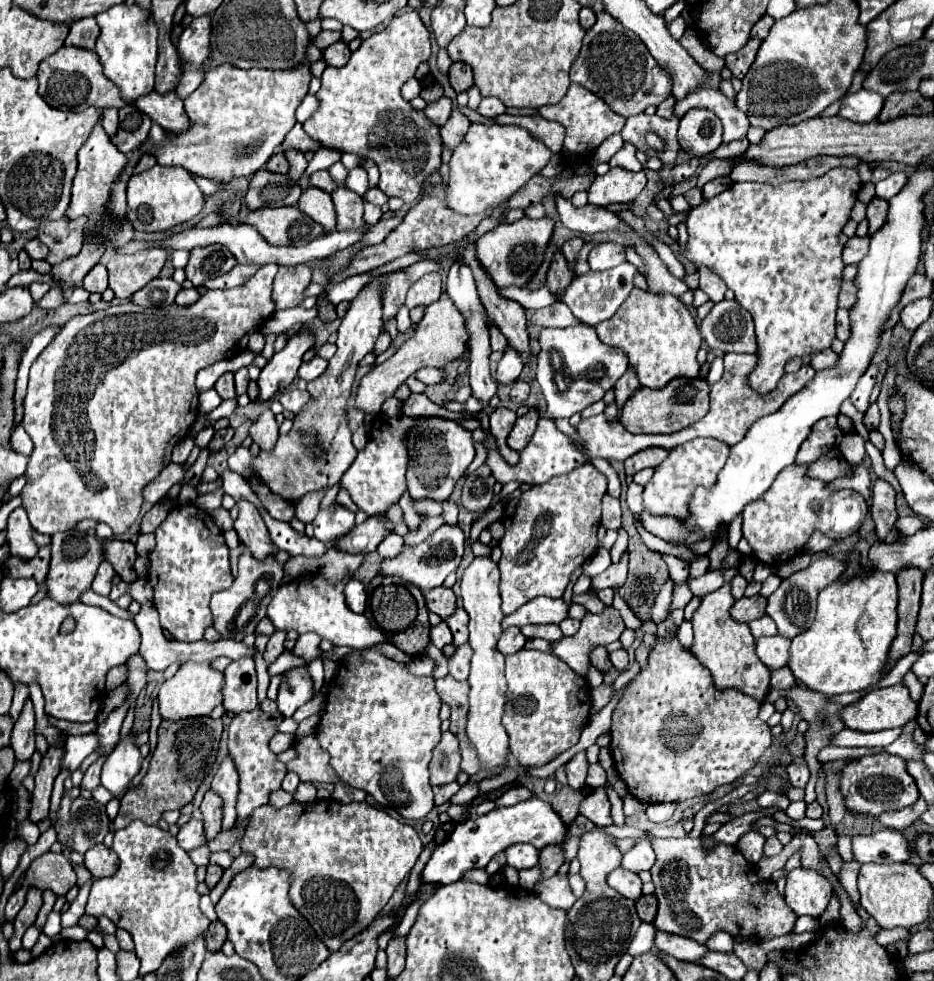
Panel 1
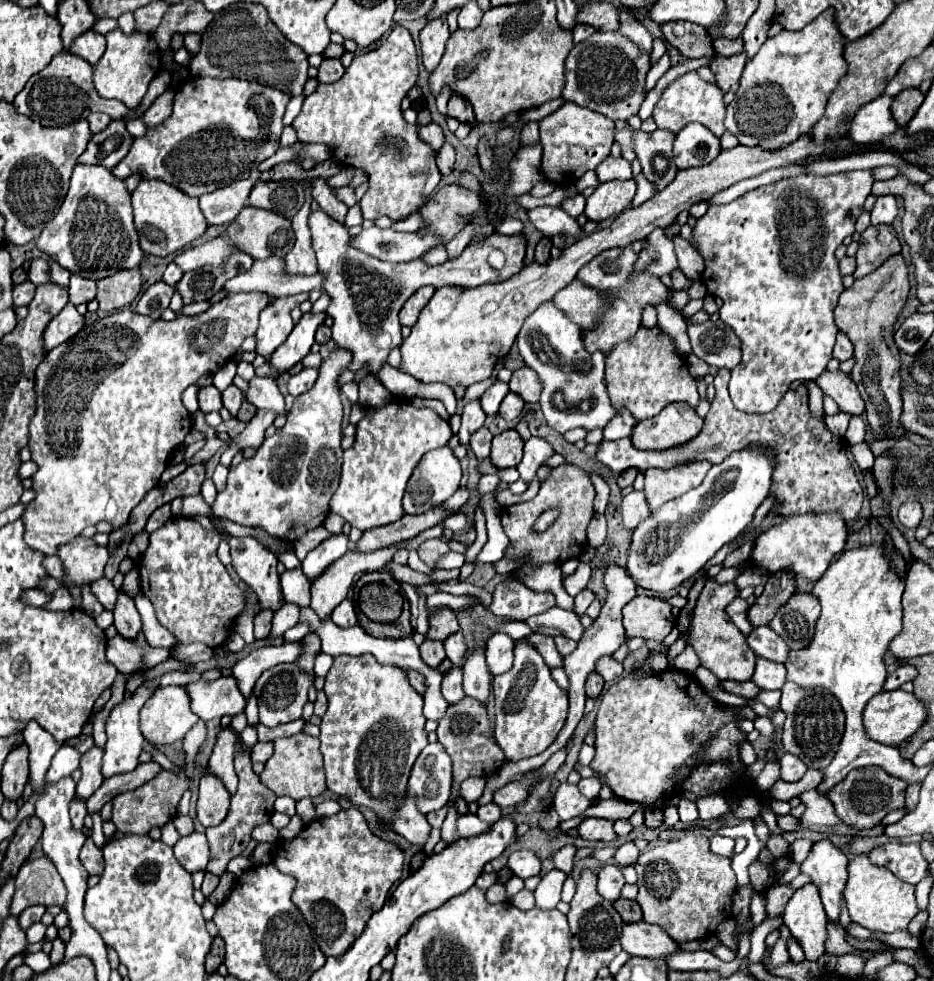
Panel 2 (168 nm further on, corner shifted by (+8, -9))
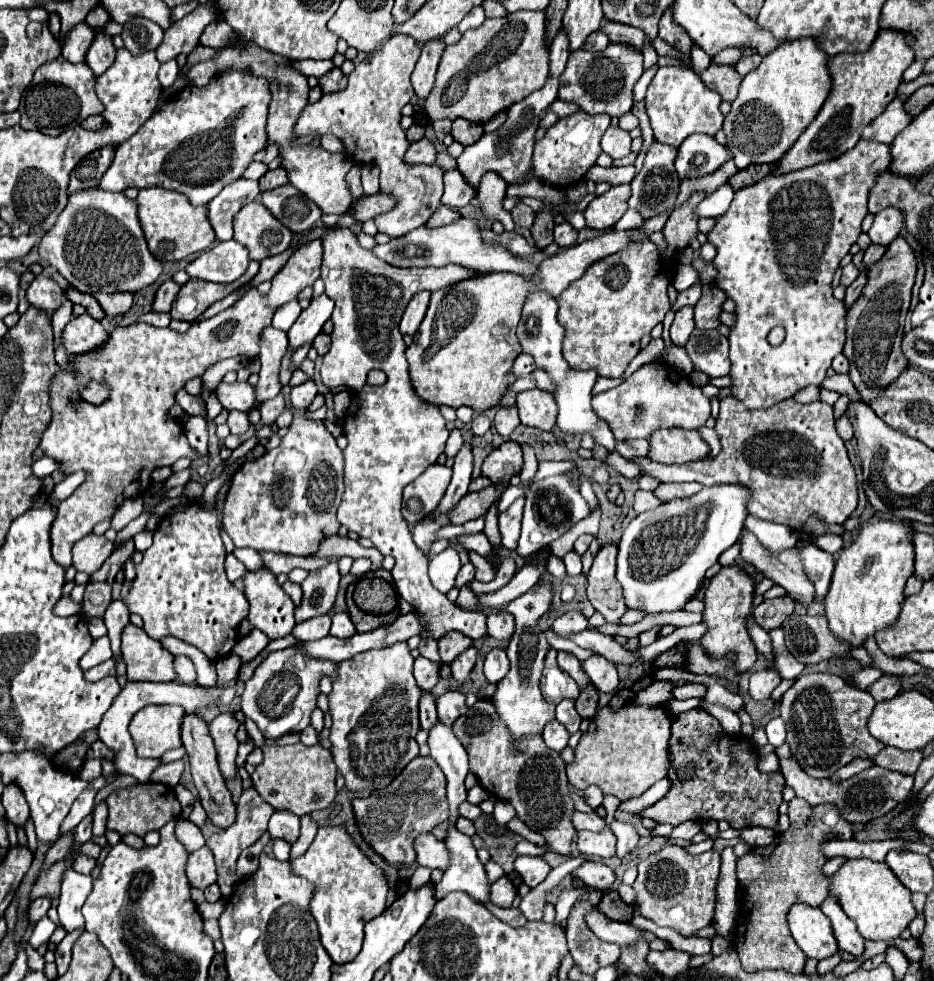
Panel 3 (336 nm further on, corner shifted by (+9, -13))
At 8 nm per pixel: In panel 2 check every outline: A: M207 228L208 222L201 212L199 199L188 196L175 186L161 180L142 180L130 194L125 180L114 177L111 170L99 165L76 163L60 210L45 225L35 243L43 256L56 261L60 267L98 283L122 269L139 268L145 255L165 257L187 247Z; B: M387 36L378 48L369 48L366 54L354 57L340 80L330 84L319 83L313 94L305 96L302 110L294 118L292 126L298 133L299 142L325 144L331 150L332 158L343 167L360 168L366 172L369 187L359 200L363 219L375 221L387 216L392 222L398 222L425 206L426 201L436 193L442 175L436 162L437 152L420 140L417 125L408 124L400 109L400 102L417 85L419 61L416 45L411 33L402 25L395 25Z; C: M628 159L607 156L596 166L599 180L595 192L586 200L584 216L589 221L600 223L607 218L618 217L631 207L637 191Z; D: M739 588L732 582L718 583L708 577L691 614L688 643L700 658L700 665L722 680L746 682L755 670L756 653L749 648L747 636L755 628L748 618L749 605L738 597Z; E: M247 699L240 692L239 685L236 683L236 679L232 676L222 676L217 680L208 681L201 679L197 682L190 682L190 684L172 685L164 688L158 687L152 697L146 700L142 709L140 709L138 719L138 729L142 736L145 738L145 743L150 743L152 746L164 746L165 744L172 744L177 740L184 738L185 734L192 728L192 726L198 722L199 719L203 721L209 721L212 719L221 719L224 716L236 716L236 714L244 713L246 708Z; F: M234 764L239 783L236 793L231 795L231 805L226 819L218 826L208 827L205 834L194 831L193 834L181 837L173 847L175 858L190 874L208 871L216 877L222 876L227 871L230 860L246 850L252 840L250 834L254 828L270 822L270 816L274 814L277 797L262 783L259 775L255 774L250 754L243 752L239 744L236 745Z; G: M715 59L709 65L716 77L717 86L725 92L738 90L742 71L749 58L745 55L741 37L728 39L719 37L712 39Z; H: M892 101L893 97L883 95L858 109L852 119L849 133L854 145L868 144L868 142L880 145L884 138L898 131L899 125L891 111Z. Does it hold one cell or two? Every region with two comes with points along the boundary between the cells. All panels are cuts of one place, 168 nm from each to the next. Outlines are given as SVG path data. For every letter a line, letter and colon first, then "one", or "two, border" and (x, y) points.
A: two, border (131, 194), (130, 202), (133, 224), (138, 234), (139, 245), (145, 254)
B: one
C: two, border (632, 179), (611, 180), (599, 183)
D: two, border (737, 597), (725, 608), (725, 613), (746, 637)
E: two, border (184, 686), (189, 698), (190, 709), (199, 718)
F: two, border (205, 834), (210, 849), (210, 855), (206, 864), (207, 870)
G: two, border (743, 51), (731, 55), (715, 55)
H: one

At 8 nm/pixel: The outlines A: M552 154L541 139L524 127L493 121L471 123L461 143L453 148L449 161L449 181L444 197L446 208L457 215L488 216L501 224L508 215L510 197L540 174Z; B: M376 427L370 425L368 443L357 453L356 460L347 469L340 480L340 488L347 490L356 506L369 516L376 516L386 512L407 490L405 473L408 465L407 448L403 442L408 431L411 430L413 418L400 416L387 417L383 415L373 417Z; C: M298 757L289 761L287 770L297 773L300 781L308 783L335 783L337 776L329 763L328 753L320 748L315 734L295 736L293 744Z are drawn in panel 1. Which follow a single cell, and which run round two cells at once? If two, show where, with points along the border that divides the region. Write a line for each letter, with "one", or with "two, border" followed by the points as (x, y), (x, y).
A: one
B: one
C: one

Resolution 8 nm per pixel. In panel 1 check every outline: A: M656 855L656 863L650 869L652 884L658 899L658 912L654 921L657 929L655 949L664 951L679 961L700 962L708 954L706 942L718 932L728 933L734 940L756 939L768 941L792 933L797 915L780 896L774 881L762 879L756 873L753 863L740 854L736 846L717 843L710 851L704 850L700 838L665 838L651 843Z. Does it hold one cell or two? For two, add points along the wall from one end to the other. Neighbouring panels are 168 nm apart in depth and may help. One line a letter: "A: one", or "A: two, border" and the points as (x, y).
A: two, border (657, 930), (688, 936), (705, 946)

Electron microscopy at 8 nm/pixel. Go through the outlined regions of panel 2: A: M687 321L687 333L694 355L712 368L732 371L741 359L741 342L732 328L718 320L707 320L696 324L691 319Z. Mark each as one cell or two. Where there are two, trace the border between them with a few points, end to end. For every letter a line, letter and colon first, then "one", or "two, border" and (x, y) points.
A: one

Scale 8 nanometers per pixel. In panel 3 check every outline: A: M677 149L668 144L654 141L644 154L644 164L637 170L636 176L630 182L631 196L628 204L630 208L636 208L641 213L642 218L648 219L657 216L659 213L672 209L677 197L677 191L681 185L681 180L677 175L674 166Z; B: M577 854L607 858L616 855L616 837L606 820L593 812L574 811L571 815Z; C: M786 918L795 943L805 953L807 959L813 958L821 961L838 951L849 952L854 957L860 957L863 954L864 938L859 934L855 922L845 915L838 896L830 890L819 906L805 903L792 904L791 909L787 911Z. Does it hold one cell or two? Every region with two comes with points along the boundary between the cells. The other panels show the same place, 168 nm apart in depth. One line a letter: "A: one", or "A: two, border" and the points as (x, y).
A: one
B: two, border (605, 824), (599, 830), (578, 829), (576, 831)
C: two, border (818, 906), (830, 922), (839, 950)

